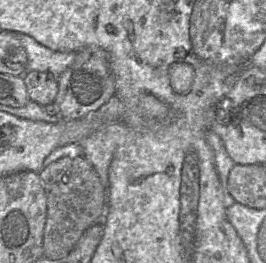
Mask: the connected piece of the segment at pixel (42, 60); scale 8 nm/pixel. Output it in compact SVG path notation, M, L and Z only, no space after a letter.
M18 34L27 53L27 71L37 70L59 77L75 60L74 51L55 51L27 34Z

